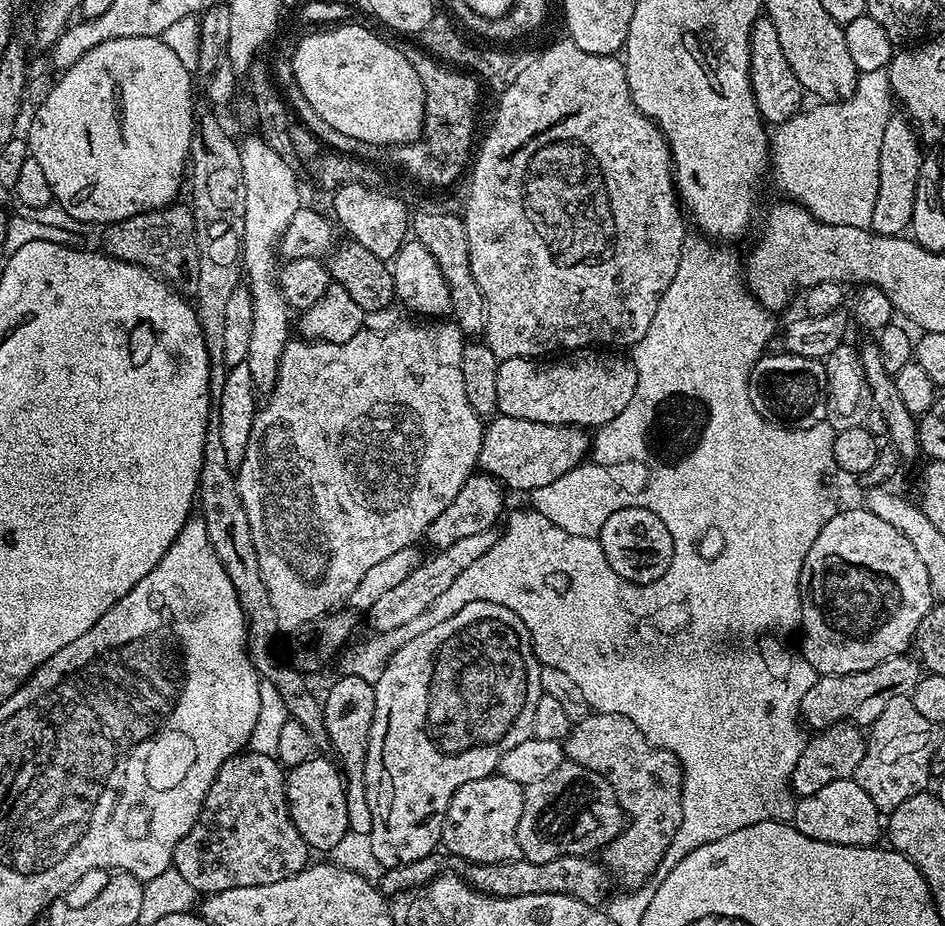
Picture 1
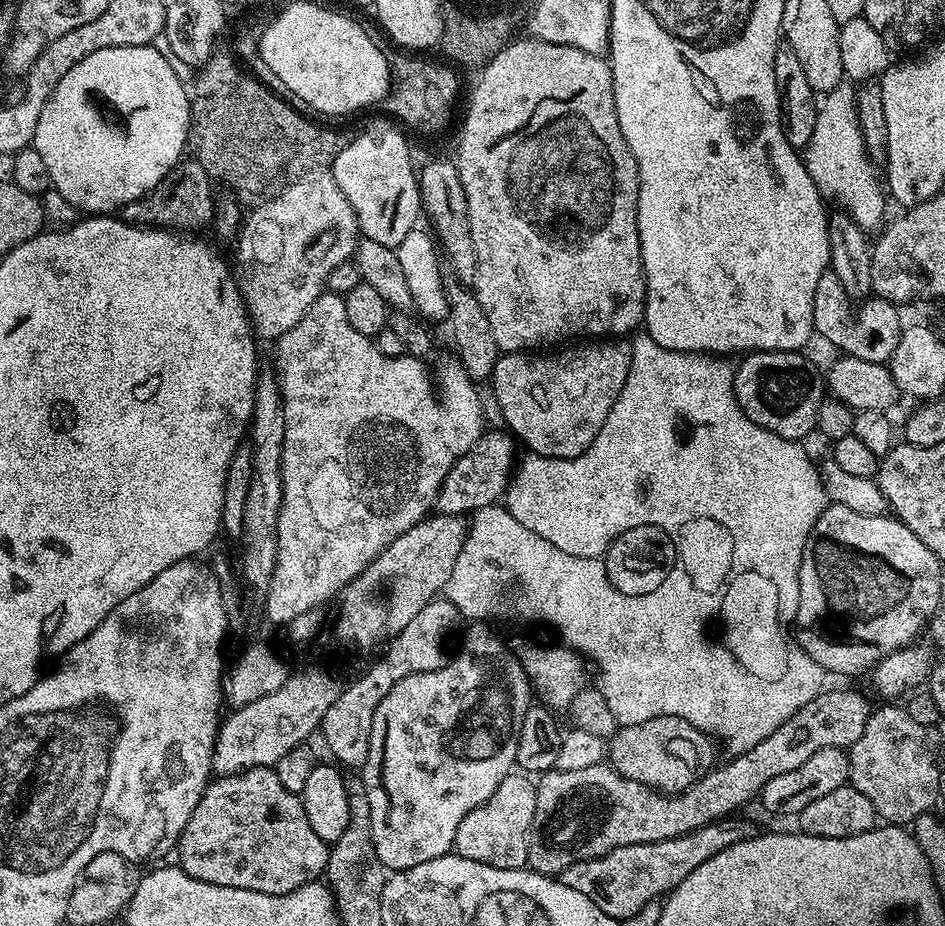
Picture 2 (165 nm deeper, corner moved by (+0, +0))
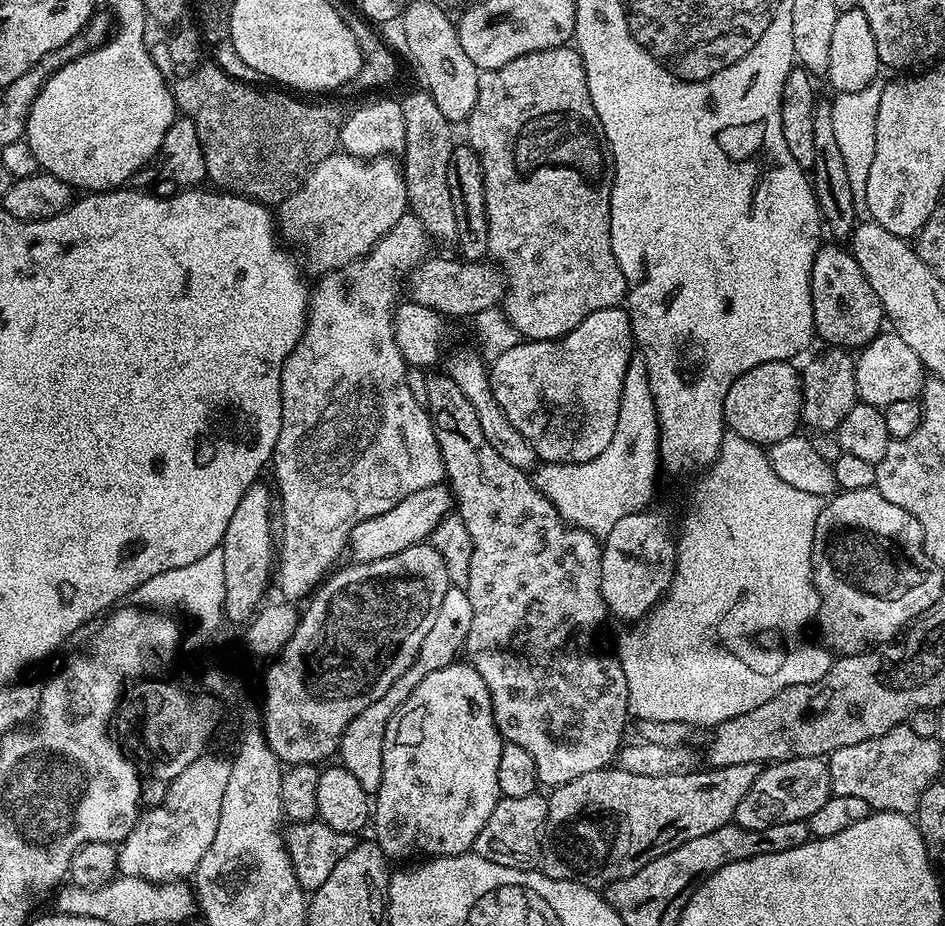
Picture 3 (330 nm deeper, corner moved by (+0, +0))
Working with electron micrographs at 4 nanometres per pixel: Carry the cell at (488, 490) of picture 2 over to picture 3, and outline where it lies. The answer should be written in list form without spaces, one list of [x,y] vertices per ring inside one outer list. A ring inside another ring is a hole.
[[[441,482],[426,486],[426,490],[418,490],[402,498],[394,510],[386,510],[386,514],[378,514],[374,518],[366,518],[354,526],[350,537],[350,556],[353,561],[365,564],[378,562],[378,558],[390,558],[390,554],[402,554],[415,544],[425,543],[432,531],[438,527],[454,508],[452,489],[447,483]]]

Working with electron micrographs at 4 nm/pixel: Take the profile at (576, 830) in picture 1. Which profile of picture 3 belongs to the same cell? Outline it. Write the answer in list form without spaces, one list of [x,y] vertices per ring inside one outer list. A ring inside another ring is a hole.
[[[735,764],[708,768],[704,772],[647,776],[609,766],[582,774],[582,778],[574,778],[574,782],[551,789],[547,797],[542,871],[551,880],[573,880],[575,884],[585,884],[587,888],[597,890],[603,890],[622,878],[630,878],[630,874],[638,874],[646,862],[666,854],[669,848],[677,848],[682,846],[682,842],[690,842],[690,838],[702,838],[702,834],[711,834],[718,830],[718,826],[733,823],[738,802],[742,802],[742,798],[746,798],[746,790],[754,786],[760,769],[758,764]]]

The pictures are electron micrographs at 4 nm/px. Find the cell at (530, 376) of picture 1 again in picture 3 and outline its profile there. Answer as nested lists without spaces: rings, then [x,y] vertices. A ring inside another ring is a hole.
[[[627,307],[594,310],[594,314],[586,314],[574,330],[559,340],[524,340],[492,362],[492,393],[498,398],[498,406],[506,410],[506,418],[510,418],[514,430],[530,442],[541,461],[549,464],[586,463],[610,445],[618,425],[624,379],[633,360],[632,317]]]

